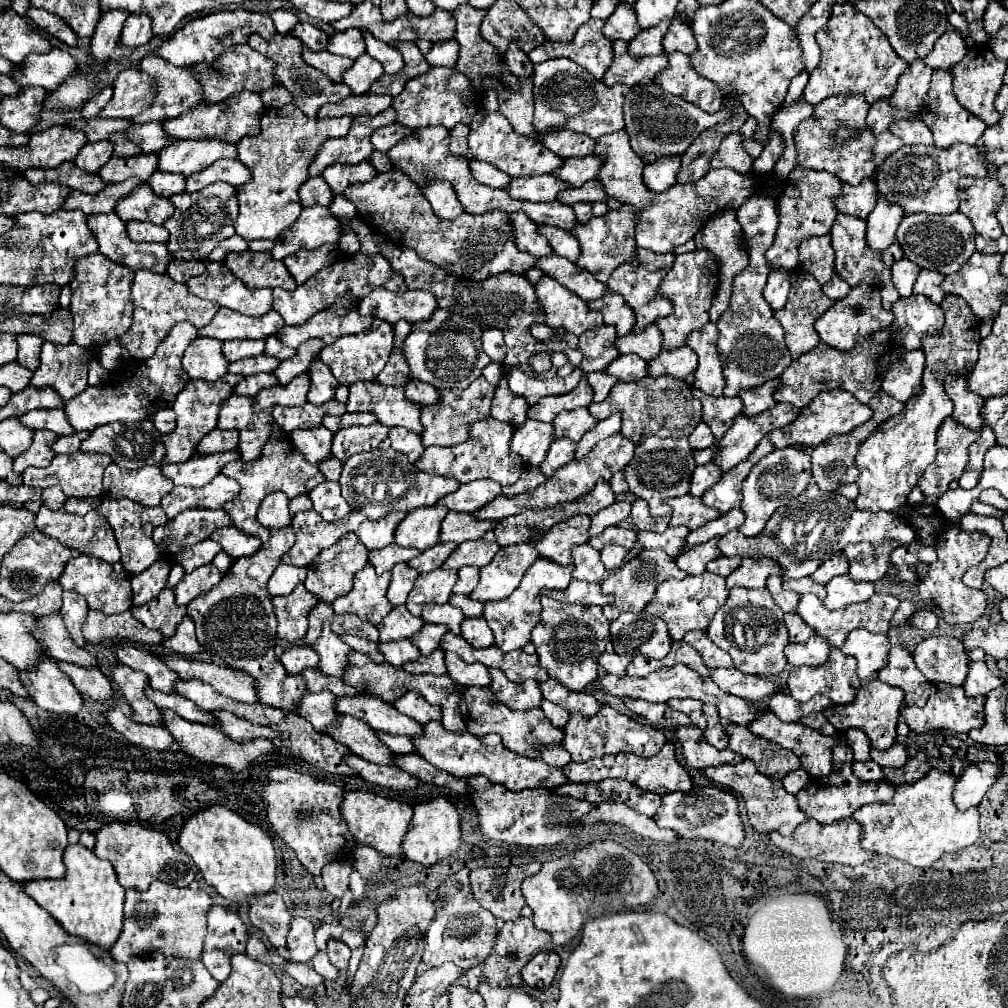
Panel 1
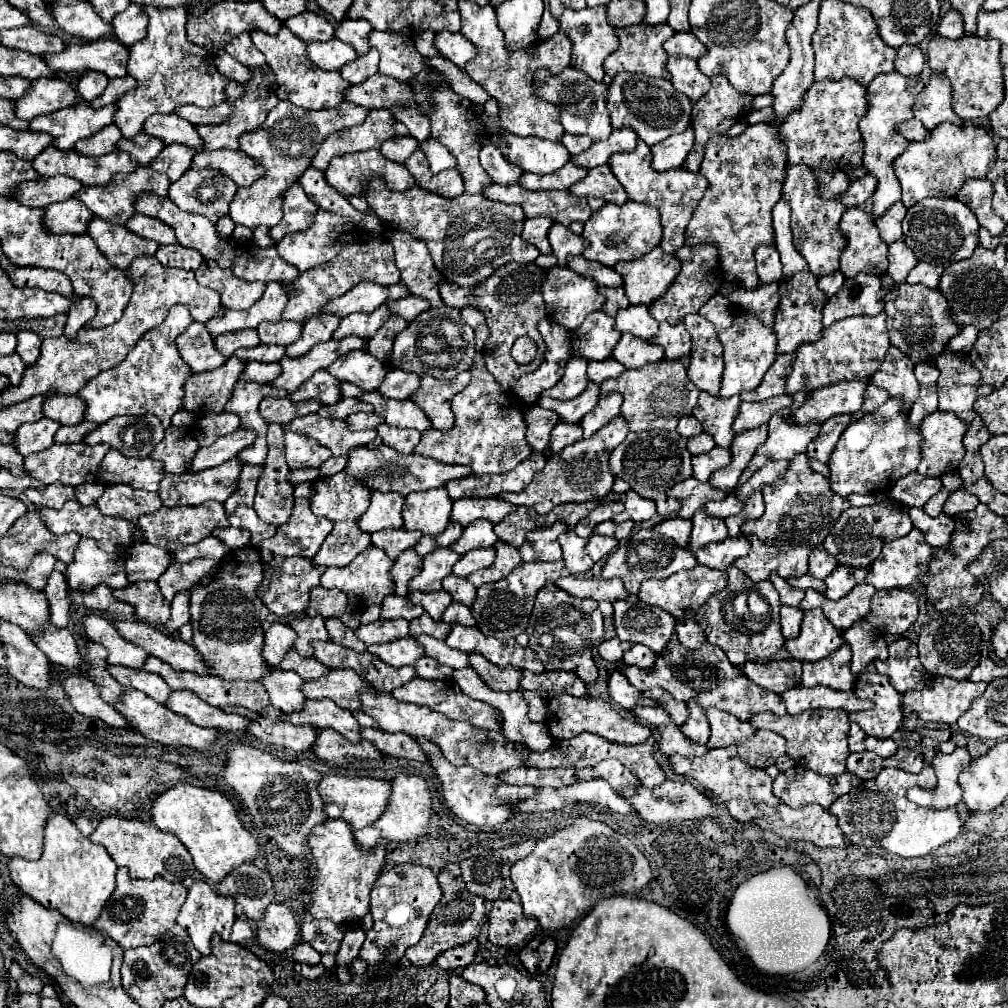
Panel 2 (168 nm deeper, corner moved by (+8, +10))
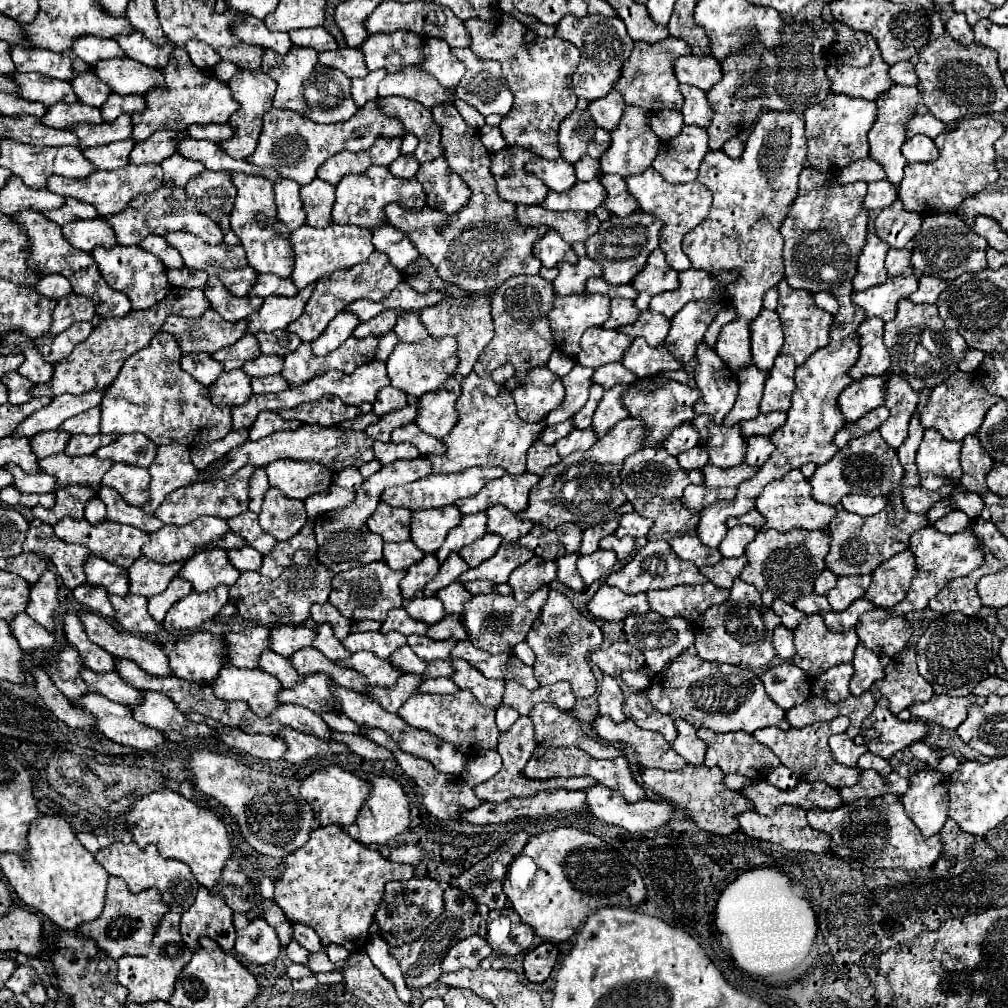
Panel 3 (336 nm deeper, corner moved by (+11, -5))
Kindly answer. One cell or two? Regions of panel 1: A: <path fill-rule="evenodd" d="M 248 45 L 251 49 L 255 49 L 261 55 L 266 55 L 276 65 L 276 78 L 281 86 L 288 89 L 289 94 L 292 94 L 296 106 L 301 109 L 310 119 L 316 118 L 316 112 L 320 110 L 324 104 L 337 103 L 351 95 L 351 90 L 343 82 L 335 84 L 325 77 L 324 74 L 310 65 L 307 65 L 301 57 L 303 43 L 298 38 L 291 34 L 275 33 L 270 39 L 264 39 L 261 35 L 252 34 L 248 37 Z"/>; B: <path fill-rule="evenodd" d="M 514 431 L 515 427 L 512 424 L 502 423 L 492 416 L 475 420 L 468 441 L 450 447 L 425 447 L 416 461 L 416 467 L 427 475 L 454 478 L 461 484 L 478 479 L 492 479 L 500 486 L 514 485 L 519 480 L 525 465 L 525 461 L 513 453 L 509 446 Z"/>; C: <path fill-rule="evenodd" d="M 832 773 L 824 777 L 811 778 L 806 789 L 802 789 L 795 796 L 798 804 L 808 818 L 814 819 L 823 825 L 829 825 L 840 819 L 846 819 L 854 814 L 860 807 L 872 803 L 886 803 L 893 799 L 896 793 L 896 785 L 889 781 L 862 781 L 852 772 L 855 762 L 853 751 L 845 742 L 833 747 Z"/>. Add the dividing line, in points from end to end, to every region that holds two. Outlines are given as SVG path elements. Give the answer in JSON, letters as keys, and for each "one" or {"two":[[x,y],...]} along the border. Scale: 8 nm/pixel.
{"A":"one","B":"one","C":"one"}

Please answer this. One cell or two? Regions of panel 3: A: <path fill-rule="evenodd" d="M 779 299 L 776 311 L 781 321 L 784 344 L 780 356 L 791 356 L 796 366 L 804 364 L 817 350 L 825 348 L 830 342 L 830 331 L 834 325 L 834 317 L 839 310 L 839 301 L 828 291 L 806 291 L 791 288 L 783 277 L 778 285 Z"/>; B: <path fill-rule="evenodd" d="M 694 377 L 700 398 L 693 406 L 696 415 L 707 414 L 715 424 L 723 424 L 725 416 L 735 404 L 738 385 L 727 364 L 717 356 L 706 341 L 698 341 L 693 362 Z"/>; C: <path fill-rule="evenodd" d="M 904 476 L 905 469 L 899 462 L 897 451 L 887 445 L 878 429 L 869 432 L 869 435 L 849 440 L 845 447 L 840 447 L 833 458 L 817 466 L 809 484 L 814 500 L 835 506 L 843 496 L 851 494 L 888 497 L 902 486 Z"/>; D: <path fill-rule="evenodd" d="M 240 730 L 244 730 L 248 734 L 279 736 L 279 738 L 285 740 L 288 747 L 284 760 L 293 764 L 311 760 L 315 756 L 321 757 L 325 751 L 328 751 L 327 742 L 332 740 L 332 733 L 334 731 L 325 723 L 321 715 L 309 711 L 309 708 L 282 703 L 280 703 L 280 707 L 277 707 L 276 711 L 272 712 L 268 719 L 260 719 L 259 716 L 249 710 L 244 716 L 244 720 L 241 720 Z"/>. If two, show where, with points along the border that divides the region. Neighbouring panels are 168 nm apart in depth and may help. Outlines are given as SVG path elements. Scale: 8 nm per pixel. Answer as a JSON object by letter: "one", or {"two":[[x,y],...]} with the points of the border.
{"A":{"two":[[814,292],[814,302],[834,316]]},"B":"one","C":"one","D":{"two":[[275,734],[287,726],[305,733],[312,733],[326,743]]}}

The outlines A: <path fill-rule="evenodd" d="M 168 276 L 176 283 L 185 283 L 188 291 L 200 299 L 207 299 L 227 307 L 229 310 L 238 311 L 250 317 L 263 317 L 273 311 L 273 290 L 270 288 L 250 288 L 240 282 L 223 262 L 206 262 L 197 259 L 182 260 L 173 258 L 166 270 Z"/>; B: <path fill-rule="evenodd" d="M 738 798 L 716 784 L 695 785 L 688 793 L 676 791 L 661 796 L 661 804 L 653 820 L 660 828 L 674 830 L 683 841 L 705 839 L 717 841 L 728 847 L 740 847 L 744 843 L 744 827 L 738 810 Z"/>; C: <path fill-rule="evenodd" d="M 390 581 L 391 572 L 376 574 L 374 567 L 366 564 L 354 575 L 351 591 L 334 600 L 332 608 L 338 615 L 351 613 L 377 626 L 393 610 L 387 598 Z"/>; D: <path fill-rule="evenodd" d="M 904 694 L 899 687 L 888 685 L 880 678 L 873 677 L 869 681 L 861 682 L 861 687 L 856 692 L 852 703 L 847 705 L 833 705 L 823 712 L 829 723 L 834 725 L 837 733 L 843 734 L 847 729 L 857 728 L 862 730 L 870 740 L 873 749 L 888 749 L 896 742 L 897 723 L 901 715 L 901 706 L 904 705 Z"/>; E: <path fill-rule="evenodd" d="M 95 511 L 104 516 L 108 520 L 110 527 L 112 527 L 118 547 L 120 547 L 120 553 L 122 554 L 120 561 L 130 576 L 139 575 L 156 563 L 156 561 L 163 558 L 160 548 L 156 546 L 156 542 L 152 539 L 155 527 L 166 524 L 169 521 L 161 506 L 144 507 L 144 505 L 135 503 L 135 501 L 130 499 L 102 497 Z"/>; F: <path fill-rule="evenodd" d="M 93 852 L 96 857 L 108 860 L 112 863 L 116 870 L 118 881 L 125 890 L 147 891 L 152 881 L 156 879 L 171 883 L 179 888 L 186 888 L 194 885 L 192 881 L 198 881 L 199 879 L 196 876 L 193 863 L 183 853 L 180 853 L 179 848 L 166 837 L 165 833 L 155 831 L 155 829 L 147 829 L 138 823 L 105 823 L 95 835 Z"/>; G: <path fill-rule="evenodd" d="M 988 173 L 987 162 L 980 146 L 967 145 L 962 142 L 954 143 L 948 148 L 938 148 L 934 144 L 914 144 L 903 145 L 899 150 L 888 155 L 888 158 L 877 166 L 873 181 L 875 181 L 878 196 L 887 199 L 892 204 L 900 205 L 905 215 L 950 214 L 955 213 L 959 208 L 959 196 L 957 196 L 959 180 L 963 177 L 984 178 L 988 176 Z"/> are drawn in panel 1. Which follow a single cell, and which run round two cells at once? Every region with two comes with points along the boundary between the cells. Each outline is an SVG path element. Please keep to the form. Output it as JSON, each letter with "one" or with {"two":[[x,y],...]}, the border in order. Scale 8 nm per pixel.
{"A":{"two":[[206,262],[204,264],[204,272],[192,276],[185,283]]},"B":"one","C":"one","D":"one","E":"one","F":"one","G":"one"}

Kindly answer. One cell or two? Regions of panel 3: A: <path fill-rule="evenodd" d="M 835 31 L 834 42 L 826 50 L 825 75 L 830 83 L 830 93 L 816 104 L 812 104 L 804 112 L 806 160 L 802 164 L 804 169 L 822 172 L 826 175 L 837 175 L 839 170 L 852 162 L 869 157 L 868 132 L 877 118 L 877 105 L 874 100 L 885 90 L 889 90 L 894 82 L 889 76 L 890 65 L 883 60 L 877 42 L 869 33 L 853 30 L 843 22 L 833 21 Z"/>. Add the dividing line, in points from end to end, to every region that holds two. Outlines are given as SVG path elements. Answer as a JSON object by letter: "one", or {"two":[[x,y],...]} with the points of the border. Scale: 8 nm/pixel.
{"A":{"two":[[830,93],[844,93],[873,101]]}}

